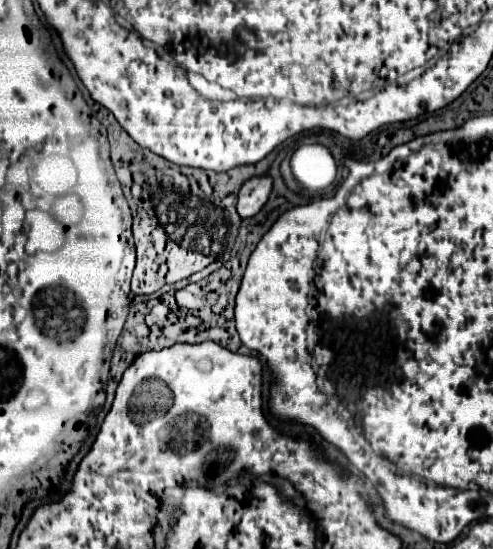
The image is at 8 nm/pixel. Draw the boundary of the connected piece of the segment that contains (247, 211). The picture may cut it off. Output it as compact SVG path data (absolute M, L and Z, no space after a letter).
M267 174L249 178L239 190L239 202L237 202L239 216L241 218L255 216L263 208L263 204L269 200L271 188L273 188L273 180Z

